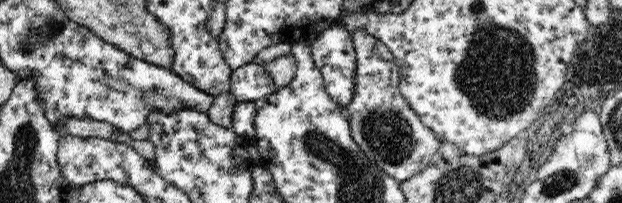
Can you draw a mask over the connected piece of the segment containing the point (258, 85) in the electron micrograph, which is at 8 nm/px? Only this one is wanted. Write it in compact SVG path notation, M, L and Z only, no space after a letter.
M250 62L233 71L230 92L237 102L261 102L276 90L272 78L262 64Z

